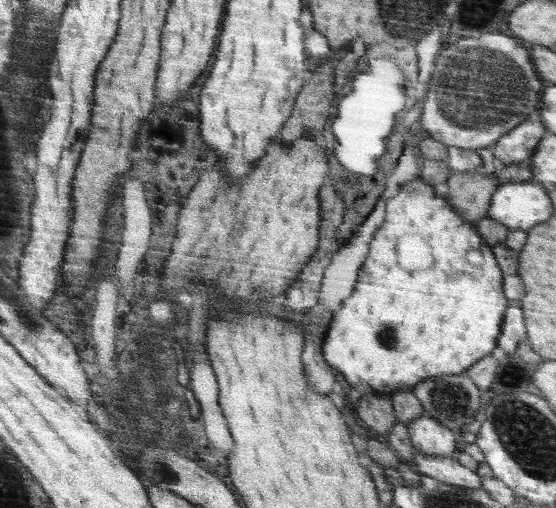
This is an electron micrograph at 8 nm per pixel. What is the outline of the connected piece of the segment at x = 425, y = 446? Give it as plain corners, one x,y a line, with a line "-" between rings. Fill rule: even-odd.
427,413
408,424
412,445
425,454
447,454
455,450
453,431

